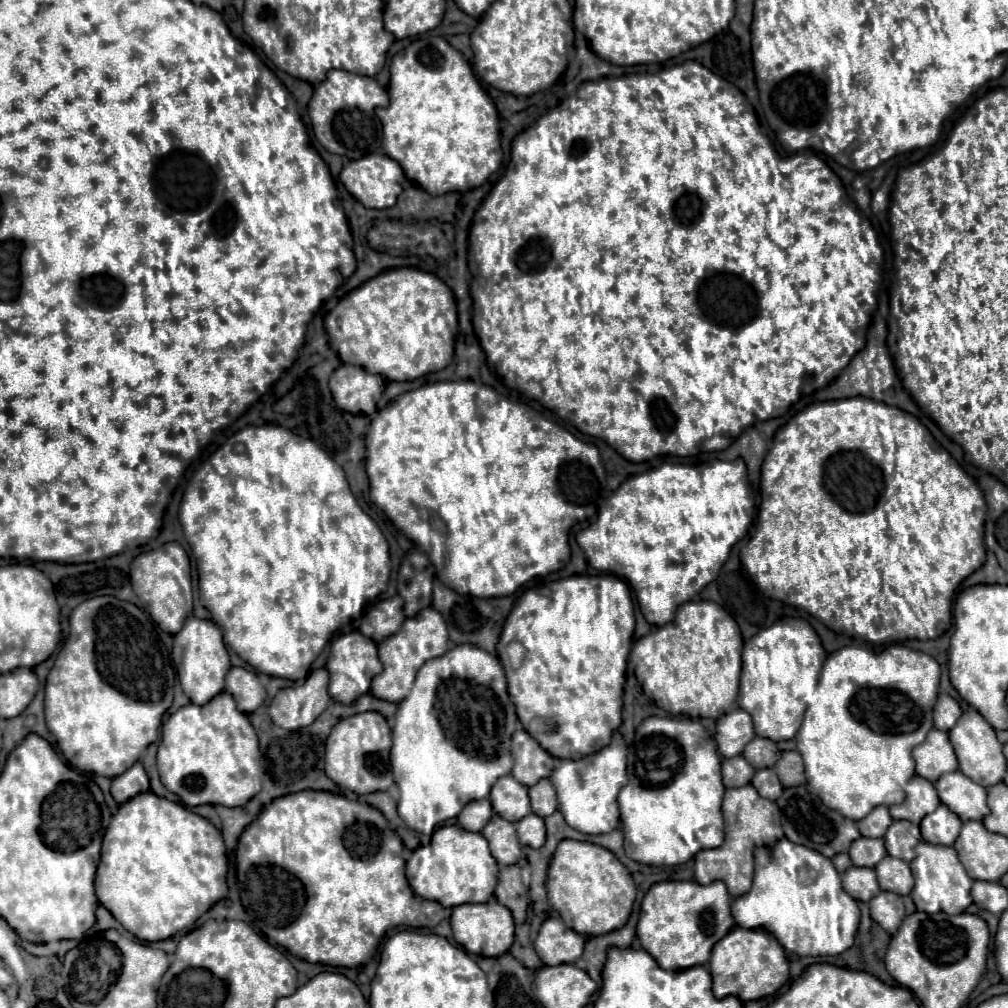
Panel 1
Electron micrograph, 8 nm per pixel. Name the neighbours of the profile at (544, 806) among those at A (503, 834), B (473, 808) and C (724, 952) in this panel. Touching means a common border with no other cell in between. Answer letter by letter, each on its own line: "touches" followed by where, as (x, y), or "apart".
A: apart
B: apart
C: apart

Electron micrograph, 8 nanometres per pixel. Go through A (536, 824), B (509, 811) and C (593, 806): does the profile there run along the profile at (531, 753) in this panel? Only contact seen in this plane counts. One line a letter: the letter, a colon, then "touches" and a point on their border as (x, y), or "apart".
A: apart
B: touches (518, 781)
C: touches (552, 770)

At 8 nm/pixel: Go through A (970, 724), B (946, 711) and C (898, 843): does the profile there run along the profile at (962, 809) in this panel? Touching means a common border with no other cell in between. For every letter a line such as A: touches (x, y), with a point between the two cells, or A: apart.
A: touches (971, 779)
B: apart
C: apart

